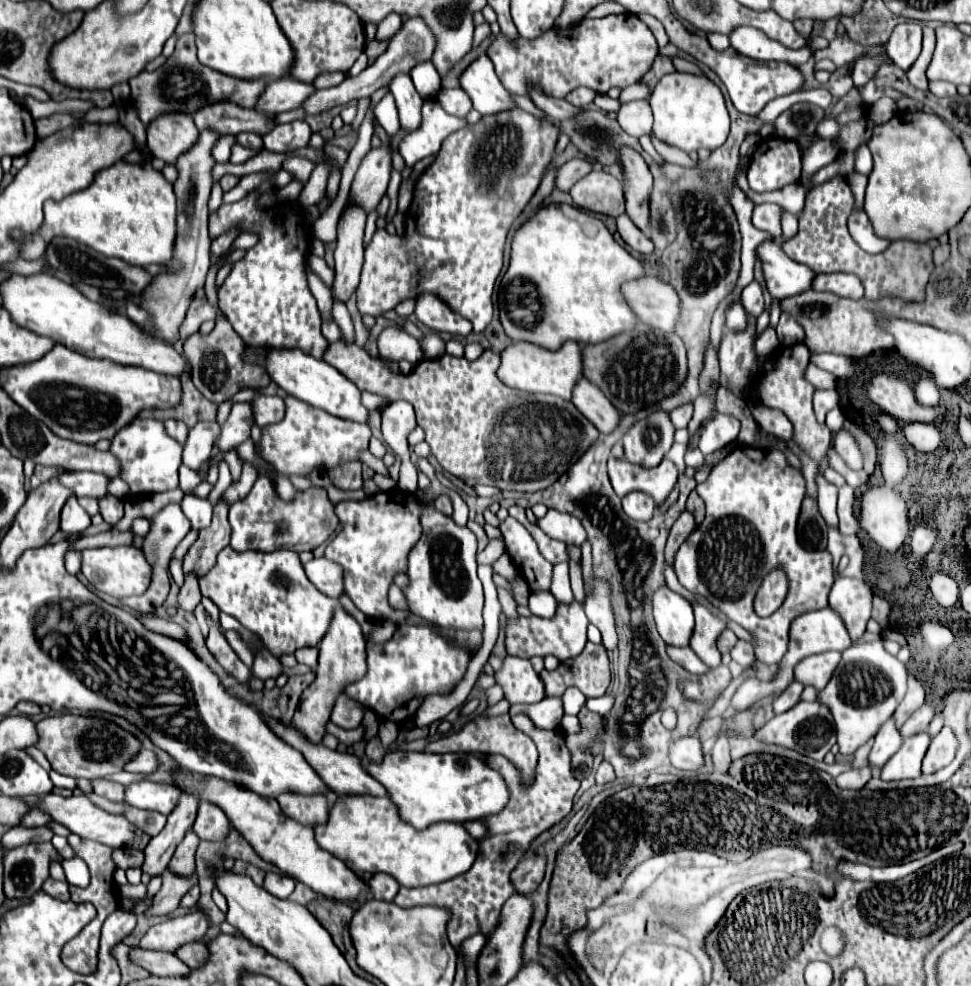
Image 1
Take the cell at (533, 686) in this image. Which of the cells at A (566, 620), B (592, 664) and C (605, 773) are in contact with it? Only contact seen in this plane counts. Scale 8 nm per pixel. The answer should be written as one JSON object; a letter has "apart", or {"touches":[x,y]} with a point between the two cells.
{"A":{"touches":[518,656]},"B":{"touches":[543,685]},"C":"apart"}

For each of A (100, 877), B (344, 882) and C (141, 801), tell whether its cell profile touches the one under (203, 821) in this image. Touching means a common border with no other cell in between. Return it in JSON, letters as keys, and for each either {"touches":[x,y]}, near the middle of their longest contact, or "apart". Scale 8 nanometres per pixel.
{"A":"apart","B":{"touches":[220,809]},"C":"apart"}

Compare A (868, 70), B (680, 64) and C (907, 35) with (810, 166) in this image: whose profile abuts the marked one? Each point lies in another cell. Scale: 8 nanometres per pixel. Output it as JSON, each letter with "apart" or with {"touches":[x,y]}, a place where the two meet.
{"A":"apart","B":"apart","C":"apart"}

